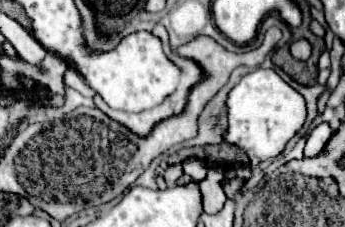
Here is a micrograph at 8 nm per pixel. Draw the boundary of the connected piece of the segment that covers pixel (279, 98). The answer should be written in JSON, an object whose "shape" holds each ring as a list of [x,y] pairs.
{"shape":[[[255,69],[247,73],[229,93],[227,99],[227,117],[229,117],[229,131],[227,131],[227,143],[233,143],[241,147],[251,163],[235,165],[225,169],[225,177],[251,177],[251,171],[257,163],[265,159],[273,159],[279,153],[283,153],[287,141],[303,127],[307,109],[305,109],[305,99],[289,87],[273,69]]]}

